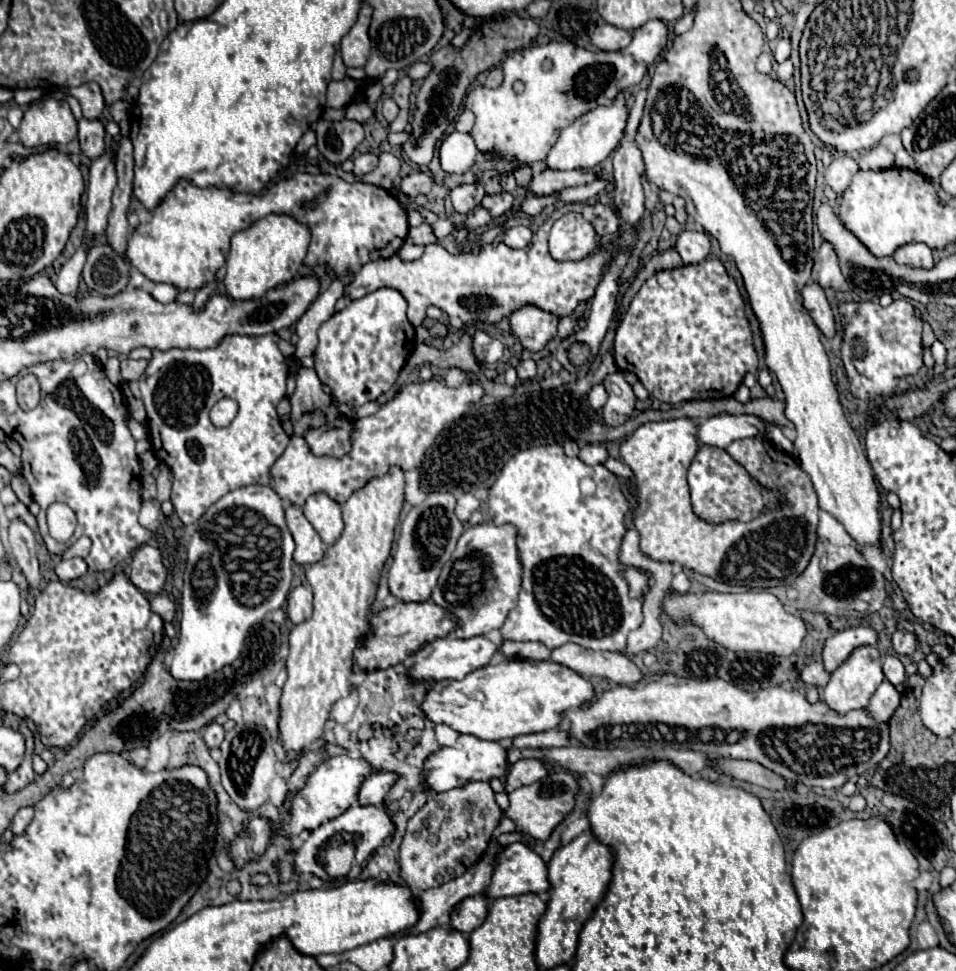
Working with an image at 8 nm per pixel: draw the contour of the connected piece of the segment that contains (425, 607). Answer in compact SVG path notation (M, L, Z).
M402 602L384 612L372 616L372 630L368 632L364 644L354 651L352 672L360 670L374 670L374 668L390 668L406 658L410 658L420 646L428 644L434 638L444 638L452 630L458 628L458 622L434 602Z

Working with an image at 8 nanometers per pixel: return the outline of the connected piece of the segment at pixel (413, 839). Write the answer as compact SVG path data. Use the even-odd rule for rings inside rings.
M468 782L466 786L432 794L408 822L398 858L400 878L416 890L428 890L464 874L488 848L500 818L502 810L488 782Z

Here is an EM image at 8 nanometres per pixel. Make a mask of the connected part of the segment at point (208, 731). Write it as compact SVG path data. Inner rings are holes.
M210 722L206 728L204 728L204 742L208 744L208 748L218 748L220 742L224 740L224 728L222 724L216 724L216 722Z

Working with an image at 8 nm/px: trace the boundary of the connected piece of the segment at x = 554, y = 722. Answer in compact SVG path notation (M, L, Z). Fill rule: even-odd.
M502 660L500 664L488 664L470 672L462 680L442 680L436 682L422 704L426 716L436 724L448 724L460 734L472 734L482 740L502 740L516 738L520 734L534 734L558 728L562 714L570 708L588 704L594 698L594 686L590 680L582 678L568 666L548 662L548 660Z

